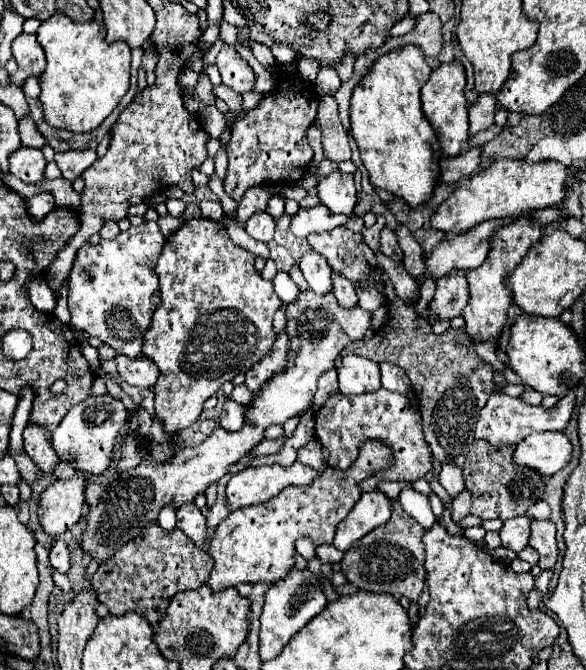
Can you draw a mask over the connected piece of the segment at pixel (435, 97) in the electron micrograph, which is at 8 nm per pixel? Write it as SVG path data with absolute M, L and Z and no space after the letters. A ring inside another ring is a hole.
M450 62L450 64L440 64L436 70L432 70L428 82L420 90L420 100L422 100L422 112L434 132L438 134L440 142L440 152L448 158L458 156L462 148L468 142L468 102L464 98L464 68L460 62Z

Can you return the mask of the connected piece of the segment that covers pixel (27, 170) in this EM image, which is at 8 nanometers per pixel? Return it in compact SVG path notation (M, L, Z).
M20 148L10 156L10 174L24 182L42 182L44 180L46 158L36 148Z

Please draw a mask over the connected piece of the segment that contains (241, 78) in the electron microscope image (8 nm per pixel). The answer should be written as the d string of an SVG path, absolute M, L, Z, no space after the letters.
M224 44L222 50L218 52L216 66L222 76L222 84L230 86L234 92L244 94L254 88L254 72L252 68L238 56L234 46Z

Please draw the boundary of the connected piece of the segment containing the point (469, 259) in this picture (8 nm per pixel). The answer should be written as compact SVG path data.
M488 220L464 232L464 236L446 236L426 258L426 270L418 286L422 286L424 278L440 280L454 270L472 270L480 266L488 254L488 236L492 236L492 228L500 224L508 224L508 220Z

